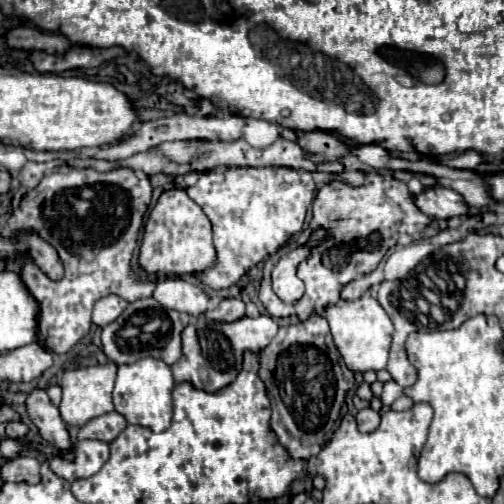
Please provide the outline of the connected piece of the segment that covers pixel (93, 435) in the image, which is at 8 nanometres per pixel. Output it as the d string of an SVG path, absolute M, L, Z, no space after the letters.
M108 412L102 416L96 416L88 420L84 426L78 430L78 440L102 440L102 442L112 442L126 426L126 420L122 414Z

